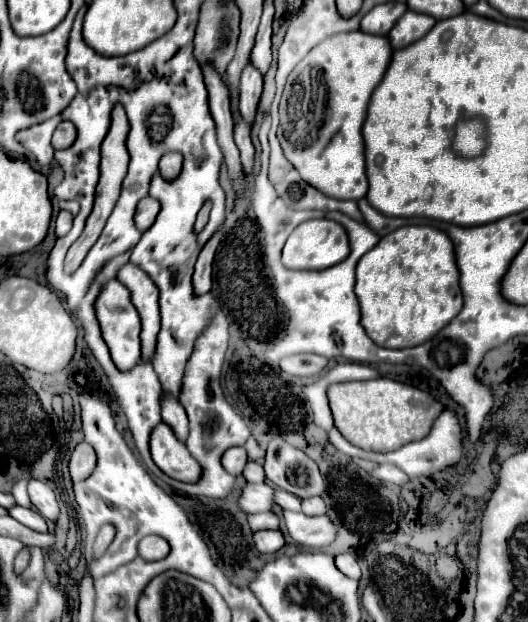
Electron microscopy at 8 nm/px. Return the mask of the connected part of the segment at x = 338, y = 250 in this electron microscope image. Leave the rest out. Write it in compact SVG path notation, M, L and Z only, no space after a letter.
M321 218L321 220L307 220L299 224L291 236L287 238L283 246L283 266L291 270L321 270L321 268L331 268L345 260L349 256L349 238L345 228L341 224Z

